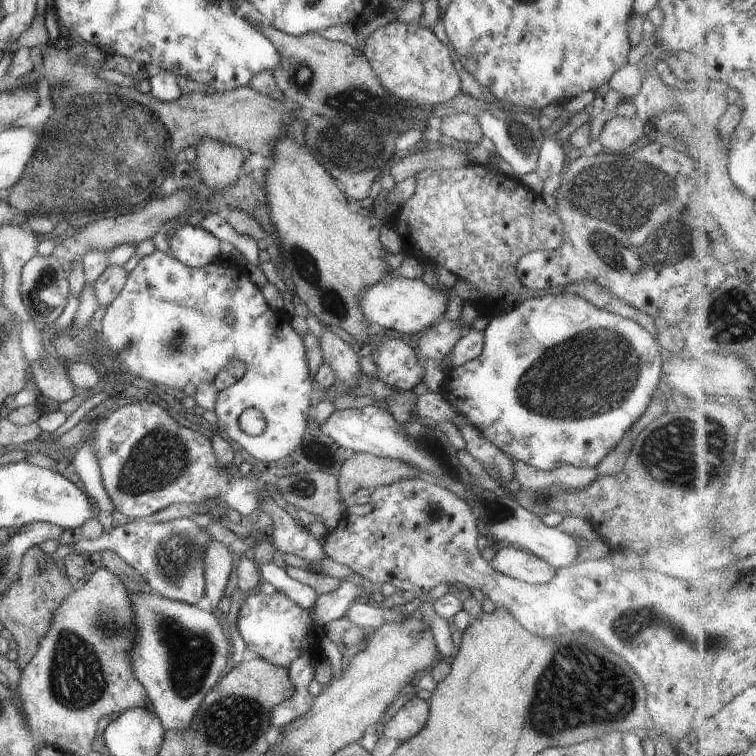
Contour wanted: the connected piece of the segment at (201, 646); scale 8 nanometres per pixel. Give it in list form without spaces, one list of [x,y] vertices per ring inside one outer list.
[[[146,590],[130,594],[130,600],[134,604],[134,624],[136,624],[136,640],[130,652],[132,672],[136,680],[146,689],[154,712],[160,718],[165,730],[182,732],[189,728],[207,692],[210,692],[214,684],[227,672],[228,653],[232,650],[231,642],[229,637],[226,638],[223,634],[216,611],[208,612],[196,605],[175,601]]]

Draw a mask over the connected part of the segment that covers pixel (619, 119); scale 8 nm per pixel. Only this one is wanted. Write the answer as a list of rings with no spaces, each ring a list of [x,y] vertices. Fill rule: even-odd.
[[[613,113],[603,125],[597,140],[604,151],[622,153],[644,134],[644,128],[648,123],[650,122],[638,116],[625,117]]]

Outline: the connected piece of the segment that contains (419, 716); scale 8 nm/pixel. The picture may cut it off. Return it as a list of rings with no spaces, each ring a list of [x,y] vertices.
[[[415,696],[392,716],[391,720],[380,727],[380,736],[398,742],[410,740],[427,723],[430,714],[429,702]]]

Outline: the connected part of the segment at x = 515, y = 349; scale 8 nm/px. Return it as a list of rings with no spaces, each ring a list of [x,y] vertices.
[[[574,293],[548,294],[538,298],[528,298],[510,312],[492,317],[483,333],[485,340],[483,351],[466,364],[452,368],[450,375],[445,376],[440,384],[439,393],[450,402],[450,406],[454,406],[460,414],[464,414],[468,424],[478,428],[480,434],[488,442],[492,442],[496,448],[502,450],[510,458],[526,462],[526,464],[540,470],[552,470],[561,464],[570,464],[576,467],[596,467],[611,450],[616,448],[616,444],[619,444],[620,440],[624,438],[628,428],[646,412],[646,408],[653,400],[654,390],[662,383],[664,353],[653,334],[642,328],[638,322],[632,322],[632,320],[618,314],[610,314],[604,308],[600,310],[600,308],[592,306],[584,296]]]

